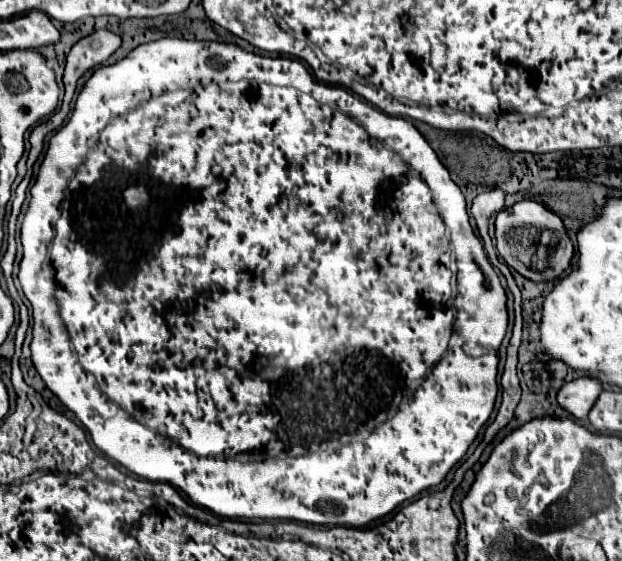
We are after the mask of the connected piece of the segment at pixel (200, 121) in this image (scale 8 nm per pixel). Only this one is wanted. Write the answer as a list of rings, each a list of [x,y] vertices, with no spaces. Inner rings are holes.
[[[162,38],[162,40],[156,40],[156,42],[148,42],[148,44],[140,44],[140,46],[138,46],[138,48],[134,48],[134,50],[132,50],[132,52],[130,52],[130,54],[128,54],[128,56],[126,56],[126,58],[122,58],[122,60],[120,60],[120,62],[116,62],[116,64],[110,64],[110,66],[102,66],[102,68],[98,68],[98,70],[96,70],[96,72],[94,72],[94,74],[92,74],[92,76],[90,76],[90,78],[88,78],[88,82],[86,82],[86,84],[84,84],[84,88],[82,88],[82,92],[80,92],[80,94],[78,94],[78,98],[76,98],[76,106],[74,106],[74,112],[72,112],[72,116],[70,116],[70,118],[68,118],[68,122],[66,122],[66,124],[64,124],[64,126],[62,126],[62,128],[60,128],[60,130],[58,130],[58,132],[56,132],[56,134],[54,134],[54,136],[52,136],[52,138],[50,138],[50,144],[48,144],[48,150],[46,150],[46,156],[44,156],[44,162],[42,162],[42,166],[40,166],[40,172],[38,172],[38,178],[36,178],[36,184],[34,184],[34,186],[32,186],[32,190],[30,190],[30,192],[32,192],[32,200],[30,200],[30,202],[36,202],[36,208],[32,208],[32,206],[34,206],[34,204],[30,204],[30,206],[28,206],[28,212],[26,212],[26,216],[24,216],[24,224],[22,224],[22,230],[20,230],[20,232],[22,232],[22,246],[24,246],[24,258],[22,258],[22,262],[20,262],[20,272],[18,272],[18,280],[20,280],[20,284],[22,284],[22,290],[24,290],[24,294],[26,294],[26,298],[28,298],[28,300],[30,300],[30,304],[32,304],[32,320],[34,320],[34,322],[32,322],[32,344],[30,344],[30,350],[32,350],[32,362],[34,362],[34,368],[36,368],[36,370],[38,370],[38,374],[40,374],[40,376],[42,376],[42,380],[44,380],[44,382],[46,382],[46,386],[48,386],[48,388],[50,388],[50,390],[52,390],[52,392],[54,392],[54,394],[56,394],[56,396],[58,396],[58,398],[60,398],[60,400],[62,400],[62,404],[64,404],[64,406],[66,406],[66,408],[70,408],[70,410],[72,410],[72,412],[74,412],[74,414],[76,414],[76,416],[78,416],[78,420],[80,420],[80,422],[82,422],[82,424],[84,424],[84,426],[86,426],[86,430],[88,430],[88,432],[90,432],[90,436],[92,436],[92,442],[94,442],[94,444],[96,444],[96,446],[98,446],[98,448],[100,448],[100,450],[102,450],[102,452],[104,452],[104,454],[106,454],[106,456],[108,456],[108,458],[112,458],[112,460],[116,460],[116,462],[120,462],[120,464],[122,464],[122,466],[124,466],[124,468],[126,468],[126,470],[130,470],[130,472],[132,472],[132,474],[136,474],[136,476],[140,476],[140,478],[146,478],[146,480],[152,480],[152,482],[168,482],[168,484],[174,484],[174,486],[176,486],[176,488],[180,488],[180,490],[182,490],[182,492],[184,492],[184,494],[186,494],[186,496],[188,496],[188,498],[190,498],[190,500],[192,500],[192,502],[194,502],[194,504],[198,504],[198,506],[202,506],[202,508],[208,508],[208,510],[212,510],[212,512],[214,512],[214,514],[218,514],[218,516],[226,516],[226,518],[240,518],[240,520],[296,520],[296,522],[302,522],[302,524],[314,524],[314,526],[334,526],[334,524],[344,524],[344,526],[352,526],[352,528],[360,528],[360,526],[366,526],[366,524],[368,524],[368,522],[372,522],[372,520],[376,520],[376,518],[382,518],[382,516],[386,516],[386,514],[390,514],[390,512],[392,512],[392,510],[394,510],[394,508],[396,508],[396,506],[400,506],[400,504],[402,504],[402,502],[406,502],[406,500],[410,500],[410,498],[414,498],[414,496],[416,496],[416,494],[418,494],[418,492],[422,492],[422,490],[426,490],[426,488],[430,488],[430,486],[436,486],[436,484],[440,484],[440,482],[442,482],[442,480],[444,480],[444,476],[446,476],[446,474],[448,474],[448,472],[450,472],[450,468],[452,468],[452,466],[454,466],[454,464],[456,464],[456,462],[458,462],[458,460],[460,460],[460,458],[462,458],[462,456],[464,456],[464,454],[466,454],[466,450],[468,450],[468,446],[470,446],[470,444],[472,444],[472,440],[474,440],[474,438],[476,438],[476,434],[478,434],[478,432],[480,432],[480,428],[482,428],[482,426],[484,426],[484,424],[486,424],[486,422],[488,422],[488,418],[490,418],[490,414],[492,414],[492,410],[494,410],[494,402],[496,402],[496,394],[498,394],[498,384],[496,384],[496,374],[498,374],[498,348],[500,348],[500,344],[502,344],[502,340],[504,340],[504,334],[506,334],[506,328],[508,328],[508,308],[506,308],[506,290],[504,290],[504,288],[502,288],[502,284],[500,284],[500,278],[498,278],[498,274],[496,274],[496,270],[494,270],[494,268],[492,268],[492,264],[490,264],[490,262],[488,262],[488,258],[486,258],[486,252],[484,252],[484,248],[482,248],[482,242],[480,242],[480,238],[478,238],[478,236],[476,236],[476,234],[474,234],[474,228],[472,228],[472,224],[470,224],[470,216],[468,216],[468,210],[466,210],[466,198],[464,198],[464,194],[462,194],[462,190],[460,190],[460,188],[458,188],[458,184],[456,184],[456,182],[454,182],[454,180],[452,180],[452,178],[450,178],[450,174],[448,174],[448,170],[446,170],[446,168],[444,168],[444,166],[442,166],[442,162],[440,162],[440,160],[438,160],[438,156],[436,156],[436,152],[434,152],[434,150],[432,150],[432,148],[430,148],[430,144],[428,144],[428,142],[426,142],[426,140],[424,140],[424,136],[422,136],[422,134],[420,134],[420,132],[418,132],[418,130],[416,130],[416,128],[414,128],[414,126],[412,126],[412,124],[410,124],[410,122],[408,122],[408,120],[404,120],[404,118],[394,118],[394,116],[388,116],[388,114],[384,114],[384,112],[380,112],[380,110],[378,110],[378,108],[374,108],[374,106],[370,106],[370,104],[368,104],[368,102],[364,102],[364,100],[362,100],[362,98],[360,98],[360,96],[356,96],[356,94],[354,94],[354,92],[350,92],[350,90],[346,90],[346,88],[342,88],[342,86],[332,86],[332,84],[324,84],[324,82],[318,82],[318,80],[316,80],[316,78],[314,78],[314,76],[312,76],[312,74],[310,74],[310,72],[308,72],[308,70],[306,70],[306,66],[304,66],[304,64],[302,64],[302,62],[298,62],[298,60],[294,60],[294,58],[286,58],[286,56],[280,56],[280,58],[268,58],[268,56],[258,56],[258,54],[252,54],[252,52],[246,52],[246,50],[242,50],[242,48],[240,48],[240,46],[236,46],[236,44],[228,44],[228,42],[204,42],[204,40],[184,40],[184,38]],[[96,150],[100,150],[100,156],[108,156],[108,158],[106,158],[106,160],[108,160],[108,162],[106,162],[106,164],[104,164],[104,166],[108,166],[108,168],[110,168],[110,166],[112,166],[112,168],[110,168],[110,182],[108,182],[108,168],[100,168],[100,162],[98,162],[98,156],[96,156]],[[50,202],[58,202],[58,204],[60,204],[60,202],[62,202],[62,204],[60,204],[60,218],[58,218],[58,220],[56,220],[56,224],[54,224],[54,238],[52,238],[52,248],[50,248],[50,250],[48,250],[48,244],[50,244],[50,222],[52,222],[52,218],[50,218],[50,214],[48,214],[48,216],[44,216],[44,218],[42,218],[42,212],[40,212],[40,210],[42,210],[42,208],[38,208],[38,206],[50,206]],[[452,254],[454,254],[454,258],[456,258],[456,266],[458,266],[458,274],[456,274],[456,282],[458,282],[458,294],[457,294],[457,295],[456,295],[456,297],[455,297],[455,299],[454,299],[454,302],[453,302],[453,304],[452,304],[452,300],[450,300],[450,298],[452,298],[452,286],[450,286],[450,278],[452,278],[452,270],[450,270],[450,264],[452,264]],[[464,344],[468,344],[468,350],[470,350],[470,352],[468,352],[468,354],[466,354],[466,352],[464,352]],[[322,352],[324,352],[324,354],[328,354],[328,358],[326,358],[326,360],[324,360],[324,358],[318,358],[318,354],[322,354]]]

